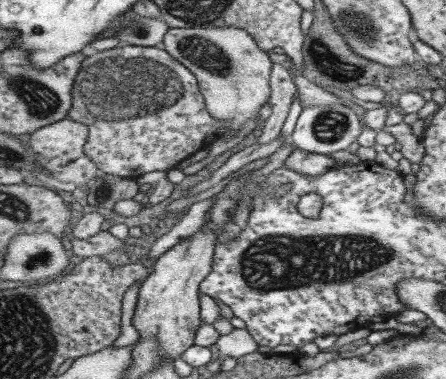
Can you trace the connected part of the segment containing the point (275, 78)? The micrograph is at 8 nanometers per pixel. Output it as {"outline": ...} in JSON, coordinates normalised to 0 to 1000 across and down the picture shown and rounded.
{"outline":[[[614,166],[605,195],[605,235],[608,248],[601,269],[608,274],[608,303],[594,319],[576,380],[603,380],[626,359],[659,264],[657,253],[668,243],[668,232],[641,177]]]}

